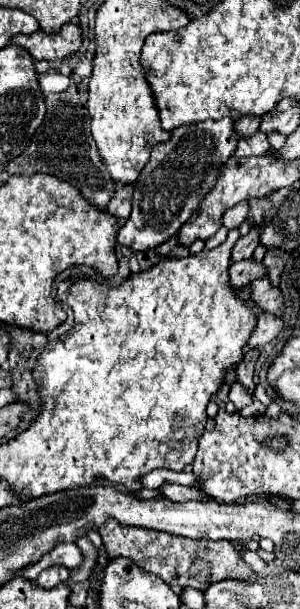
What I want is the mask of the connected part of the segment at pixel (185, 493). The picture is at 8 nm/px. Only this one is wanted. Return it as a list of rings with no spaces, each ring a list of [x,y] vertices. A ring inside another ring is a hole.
[[[162,485],[160,489],[162,489],[162,493],[166,495],[166,499],[170,499],[170,501],[174,501],[174,503],[182,503],[182,501],[190,501],[190,499],[198,499],[198,501],[208,499],[208,501],[210,501],[210,497],[204,497],[204,495],[200,493],[200,489],[196,489],[196,487]]]

